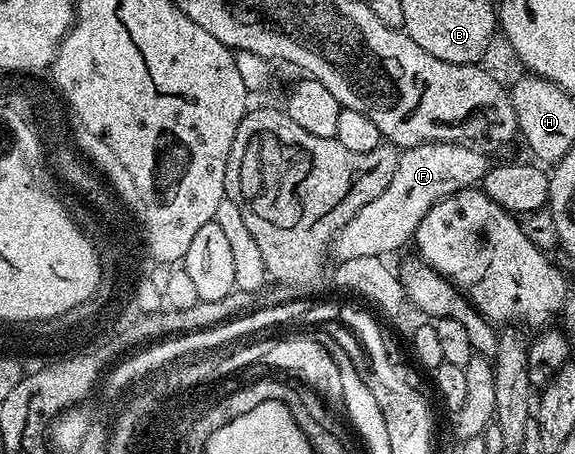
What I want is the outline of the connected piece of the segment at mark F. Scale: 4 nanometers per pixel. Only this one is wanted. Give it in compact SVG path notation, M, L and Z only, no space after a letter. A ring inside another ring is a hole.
M427 142L425 146L413 146L405 149L400 155L398 172L394 172L394 180L390 180L390 188L366 204L366 208L358 211L347 224L336 233L330 243L330 254L336 257L337 263L346 260L357 259L358 257L384 258L395 250L400 250L404 245L411 243L416 237L418 224L422 224L422 216L430 212L434 204L442 199L448 198L451 194L457 194L459 190L466 190L475 187L483 179L490 169L489 155L479 148L473 148L459 142Z

